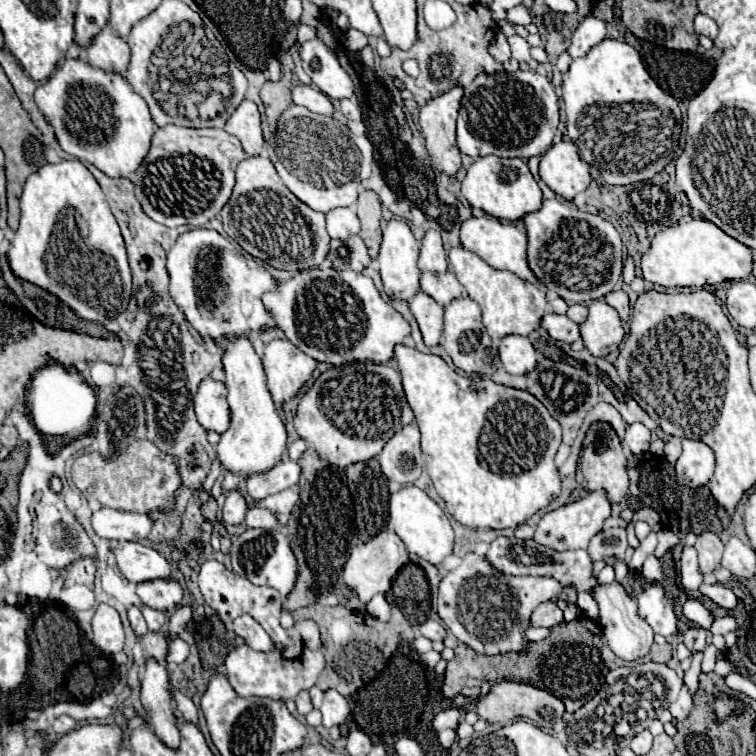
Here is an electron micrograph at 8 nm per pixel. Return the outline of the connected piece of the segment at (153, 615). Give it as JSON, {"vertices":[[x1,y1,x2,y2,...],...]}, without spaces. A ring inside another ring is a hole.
{"vertices":[[138,604,138,608,140,608,140,612,144,614,144,618,146,618,146,622,148,622,148,630,150,630,150,632,158,632,158,630,162,628,164,620,166,620,164,612,160,612,160,610,152,610,152,608,144,606,144,604]]}

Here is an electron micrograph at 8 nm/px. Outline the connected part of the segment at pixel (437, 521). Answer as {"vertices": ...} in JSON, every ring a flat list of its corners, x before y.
{"vertices":[[404,486,400,492,394,492,390,496,390,524,406,544,408,552,424,558,432,566,440,566,442,560,452,554,454,530,448,522,446,512,416,486]]}

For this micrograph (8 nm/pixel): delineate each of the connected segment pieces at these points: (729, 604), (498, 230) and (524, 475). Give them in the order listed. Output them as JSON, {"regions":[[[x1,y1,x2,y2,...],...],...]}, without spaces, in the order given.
{"regions":[[[716,582,716,584,705,584,702,583,699,591,712,600,712,602,716,602,718,606,722,606,722,608,726,608,726,610,732,610,734,606,736,606,736,602,738,602,738,598,734,596,734,592,732,592,732,588,730,586,724,586,724,584,720,584,720,582]],[[482,216,482,218,468,218,462,228,460,228,460,242,466,250,478,254,484,262,488,262,492,268,496,270,508,270,514,272,516,276,520,276,522,280,528,280,532,284,536,284,538,280,534,278,532,270,528,268,526,262,526,234,522,230,518,230,516,224,510,222,500,222,494,216]],[[402,344,394,350,394,362,402,376,406,400,422,432,422,452,428,474,446,510,458,522,494,530,516,528,560,496,562,480,554,456,560,446,562,428,538,398,526,390,496,384,490,378,460,374,440,356,424,354]]]}

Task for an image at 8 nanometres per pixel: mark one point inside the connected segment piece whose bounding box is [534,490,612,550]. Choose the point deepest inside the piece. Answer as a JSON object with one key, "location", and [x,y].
{"location":[582,519]}

